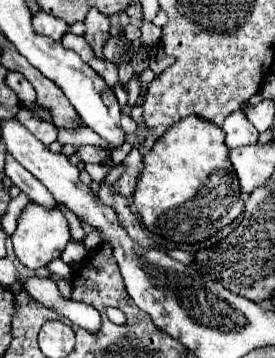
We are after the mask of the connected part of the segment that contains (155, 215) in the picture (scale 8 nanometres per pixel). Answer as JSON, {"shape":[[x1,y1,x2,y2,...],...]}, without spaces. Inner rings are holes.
{"shape":[[184,118,166,130,162,140,158,140,144,156,144,170,134,192,134,206,140,212,142,224,152,234,174,244,198,244,232,224,244,212,244,196,240,192,238,176,232,168,228,152,230,150,224,144,224,130,202,122,202,118]]}

